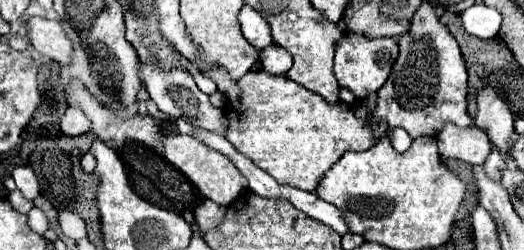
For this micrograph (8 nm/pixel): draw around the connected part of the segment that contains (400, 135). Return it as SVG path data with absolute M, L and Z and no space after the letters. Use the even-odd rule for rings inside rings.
M394 130L390 142L392 142L392 146L394 146L398 152L406 152L406 150L412 146L412 138L410 138L404 130Z

